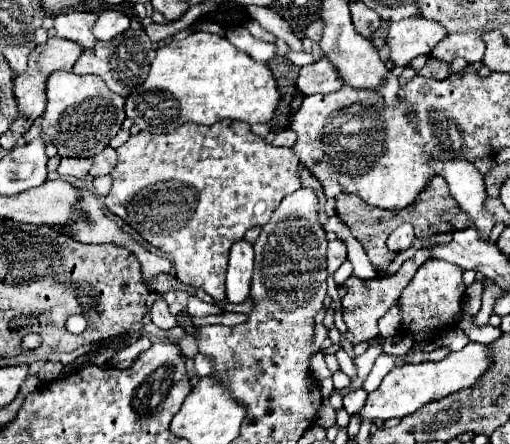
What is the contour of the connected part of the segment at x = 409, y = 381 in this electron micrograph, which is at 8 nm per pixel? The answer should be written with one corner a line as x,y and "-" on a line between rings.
468,342
460,352
452,352
440,362
420,362
420,364
406,364
402,368
394,368
386,374
380,388
368,394
364,408
358,412
360,420
388,420
388,418
404,418
424,404
444,398
452,392
472,386
490,366
490,354
484,344

